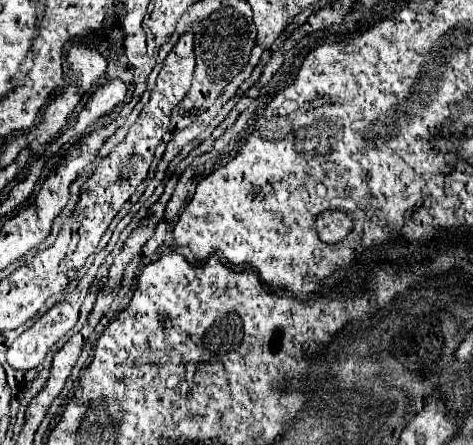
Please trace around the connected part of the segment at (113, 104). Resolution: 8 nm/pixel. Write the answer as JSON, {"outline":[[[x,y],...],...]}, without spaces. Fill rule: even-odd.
{"outline":[[[110,79],[104,85],[100,85],[90,101],[84,105],[84,109],[78,115],[76,125],[70,129],[72,135],[80,135],[82,131],[86,131],[90,125],[94,125],[100,117],[112,113],[120,103],[126,101],[128,95],[128,87],[120,81],[120,79]]]}

